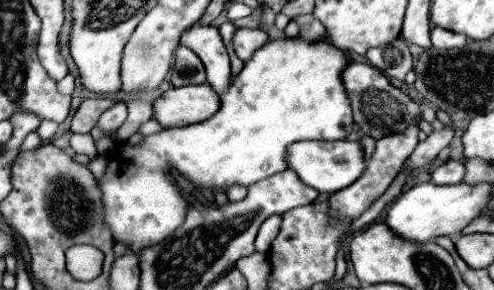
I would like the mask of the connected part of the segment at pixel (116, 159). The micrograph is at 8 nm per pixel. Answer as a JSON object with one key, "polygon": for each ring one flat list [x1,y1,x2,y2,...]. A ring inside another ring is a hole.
{"polygon":[[300,37,272,39,262,49,254,51,230,89,220,95,222,105,216,115,182,129,164,129,162,133,148,135,144,137,140,147,118,145,114,151,110,151,106,175,100,179,106,223,112,229,114,239,126,243,128,251,138,253,144,247,160,243,184,223,188,201,182,197,180,187,172,185,172,167,178,175,194,185,202,185,210,191,226,191,234,183,248,187,256,181,284,171,288,143,304,139,346,139,352,131,354,121,350,99,342,83,342,71,346,67,346,55,336,49,328,37,326,43,306,43,306,39]]}

